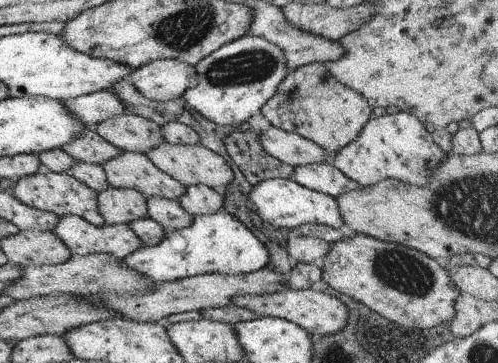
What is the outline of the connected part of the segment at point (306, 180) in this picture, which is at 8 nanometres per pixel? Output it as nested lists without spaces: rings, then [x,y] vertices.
[[[312,163],[311,165],[294,167],[294,173],[290,179],[302,187],[334,198],[348,191],[361,188],[356,181],[348,179],[342,171],[326,163]]]

